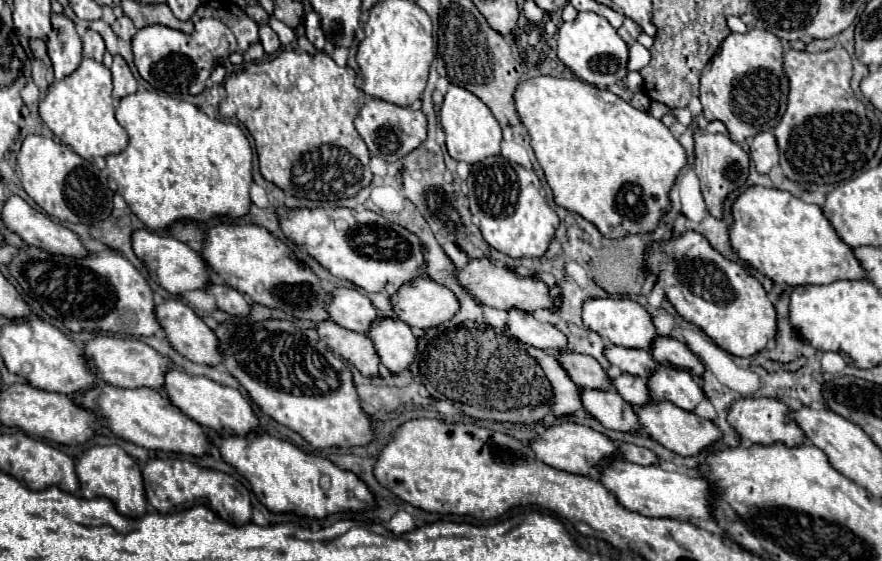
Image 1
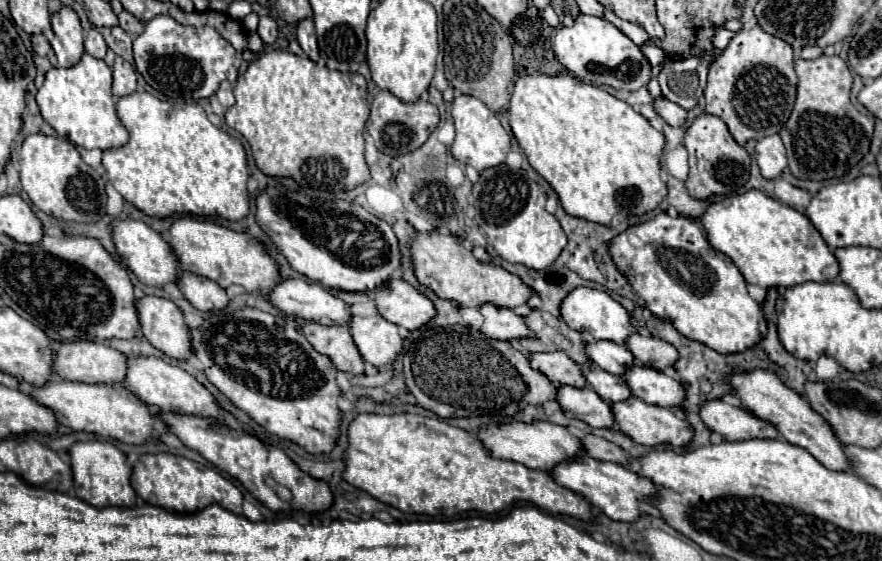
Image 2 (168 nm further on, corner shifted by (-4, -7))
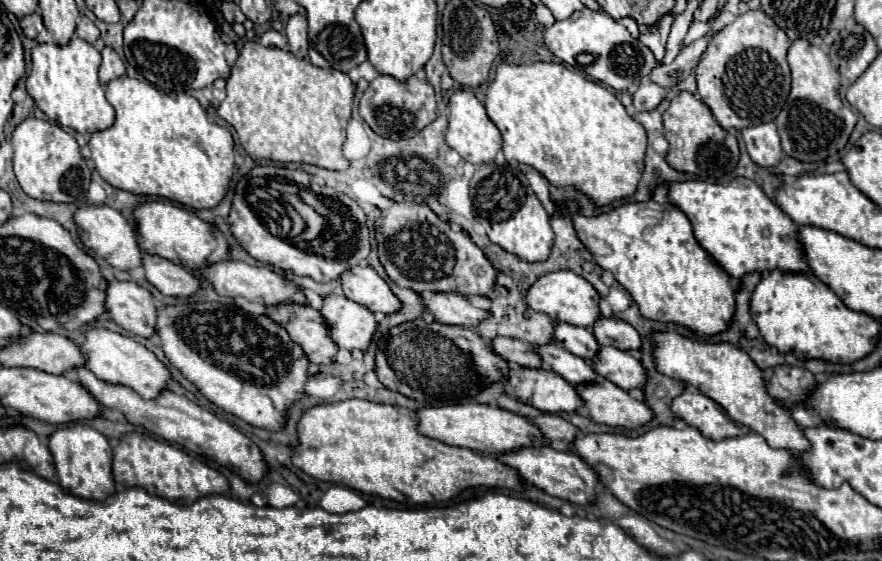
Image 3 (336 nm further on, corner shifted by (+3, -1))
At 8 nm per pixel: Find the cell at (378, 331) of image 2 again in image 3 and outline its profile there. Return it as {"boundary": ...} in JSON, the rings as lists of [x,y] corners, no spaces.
{"boundary":[[[330,294],[324,298],[324,308],[320,310],[320,314],[330,328],[332,340],[340,348],[360,352],[368,350],[378,322],[366,306],[352,302],[342,294]]]}

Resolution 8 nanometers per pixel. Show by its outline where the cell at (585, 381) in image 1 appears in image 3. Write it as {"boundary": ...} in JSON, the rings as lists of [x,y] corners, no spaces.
{"boundary":[[[502,336],[494,338],[490,344],[492,344],[494,352],[498,352],[510,364],[518,364],[524,368],[542,368],[542,360],[538,360],[538,356],[534,356],[532,344],[526,344],[516,338],[502,338]]]}

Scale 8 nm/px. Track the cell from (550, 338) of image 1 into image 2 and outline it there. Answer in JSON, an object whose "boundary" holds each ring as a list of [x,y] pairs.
{"boundary":[[[481,304],[479,312],[485,318],[481,324],[481,332],[489,338],[517,340],[517,338],[529,336],[529,328],[525,326],[523,318],[509,308],[499,308],[493,304]]]}

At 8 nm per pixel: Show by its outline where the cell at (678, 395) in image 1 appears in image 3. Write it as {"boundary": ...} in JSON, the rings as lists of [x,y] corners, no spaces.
{"boundary":[[[604,346],[598,352],[598,356],[594,358],[594,370],[622,390],[644,390],[648,382],[648,372],[638,358],[634,358],[630,352],[610,346]]]}

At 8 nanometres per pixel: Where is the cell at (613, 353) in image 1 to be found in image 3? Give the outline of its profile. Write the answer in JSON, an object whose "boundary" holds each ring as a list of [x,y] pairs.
{"boundary":[[[560,322],[556,326],[554,338],[568,352],[572,352],[584,360],[592,360],[594,352],[598,352],[598,348],[600,348],[600,344],[594,340],[594,334],[588,328],[578,328],[578,326],[572,326],[566,322]]]}

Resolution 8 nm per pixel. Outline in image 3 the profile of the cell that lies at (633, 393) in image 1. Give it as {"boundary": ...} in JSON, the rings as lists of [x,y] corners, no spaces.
{"boundary":[[[558,344],[540,346],[538,354],[542,358],[544,368],[554,370],[556,374],[560,374],[564,380],[568,380],[574,386],[590,384],[590,380],[598,380],[598,376],[594,376],[594,368],[590,368],[590,362],[574,356],[572,352],[564,350]]]}

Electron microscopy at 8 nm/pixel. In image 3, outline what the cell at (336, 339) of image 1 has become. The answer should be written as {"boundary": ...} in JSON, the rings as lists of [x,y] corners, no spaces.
{"boundary":[[[280,304],[268,308],[266,314],[288,330],[290,338],[306,352],[310,364],[330,366],[336,362],[338,346],[318,310],[300,304]]]}

